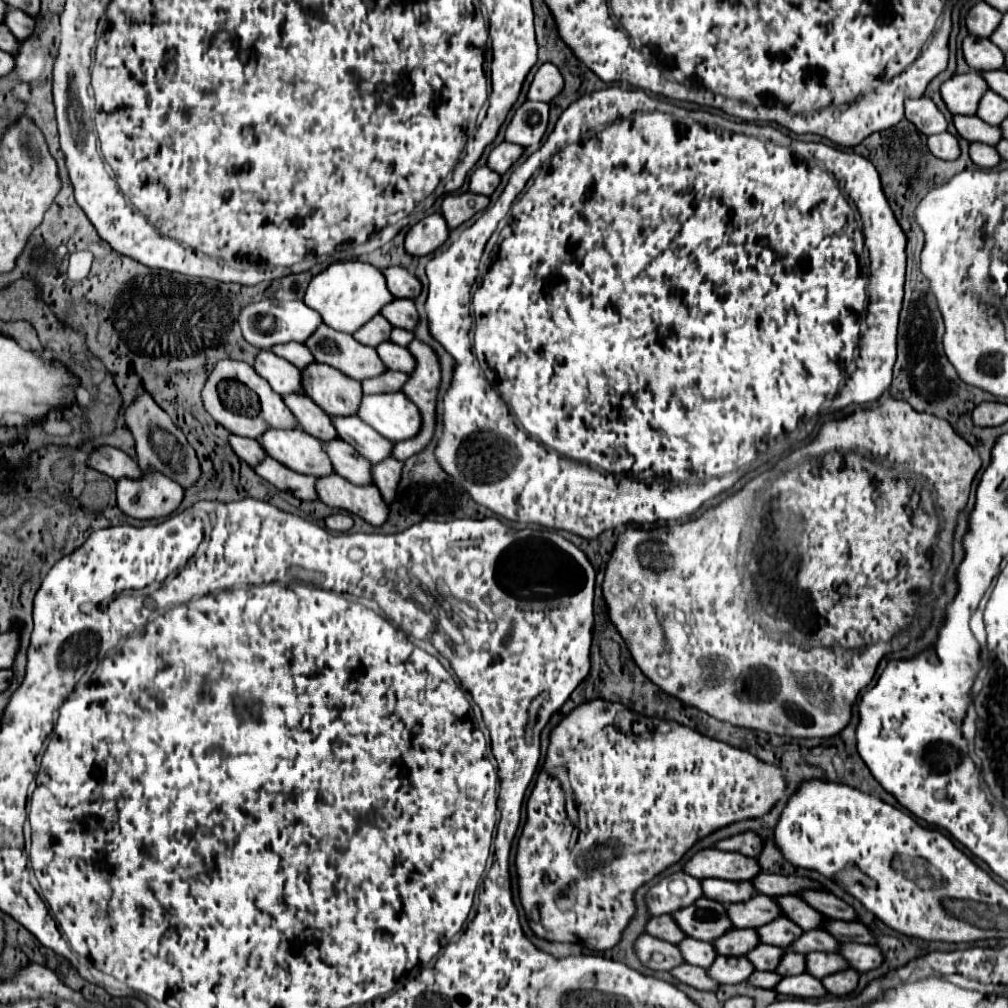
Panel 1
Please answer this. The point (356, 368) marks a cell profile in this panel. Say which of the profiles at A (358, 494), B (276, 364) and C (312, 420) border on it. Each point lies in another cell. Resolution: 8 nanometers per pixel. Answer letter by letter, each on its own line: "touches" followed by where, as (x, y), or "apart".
A: apart
B: apart
C: apart

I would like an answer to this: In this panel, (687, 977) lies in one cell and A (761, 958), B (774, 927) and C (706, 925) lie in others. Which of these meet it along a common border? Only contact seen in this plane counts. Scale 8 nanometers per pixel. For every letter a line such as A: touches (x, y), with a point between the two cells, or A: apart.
A: apart
B: apart
C: apart

